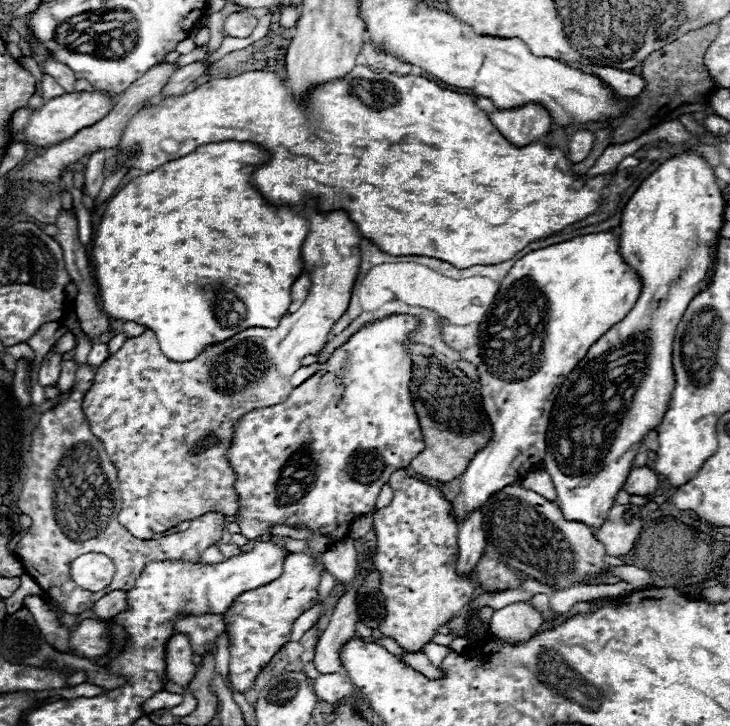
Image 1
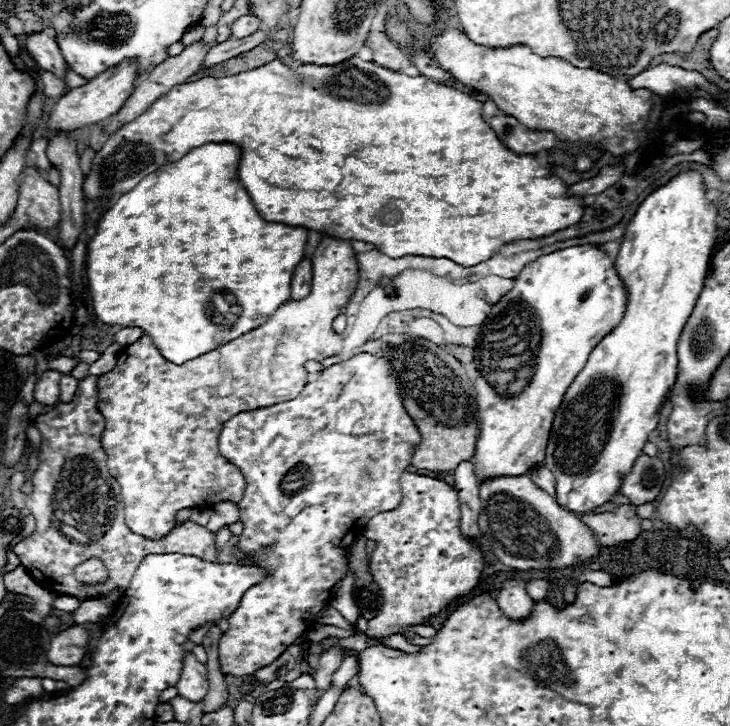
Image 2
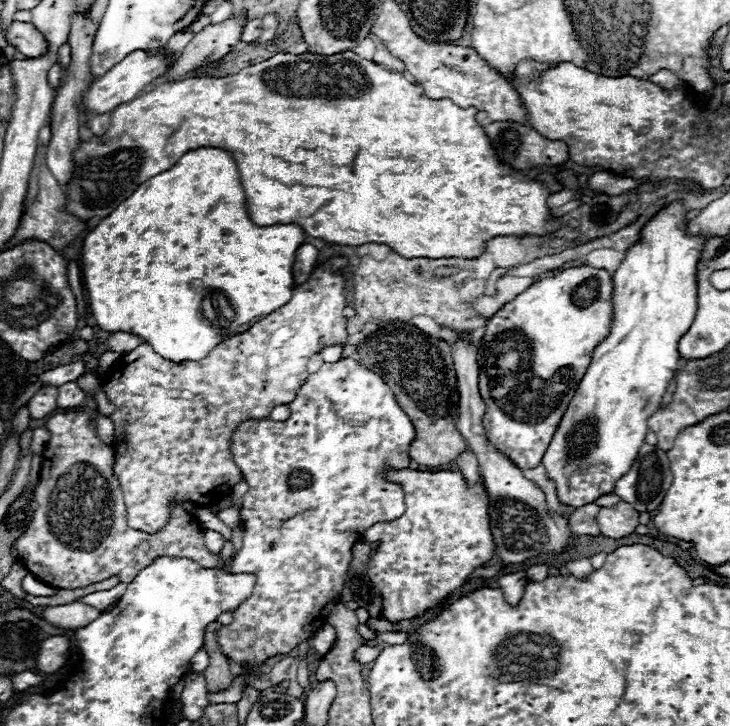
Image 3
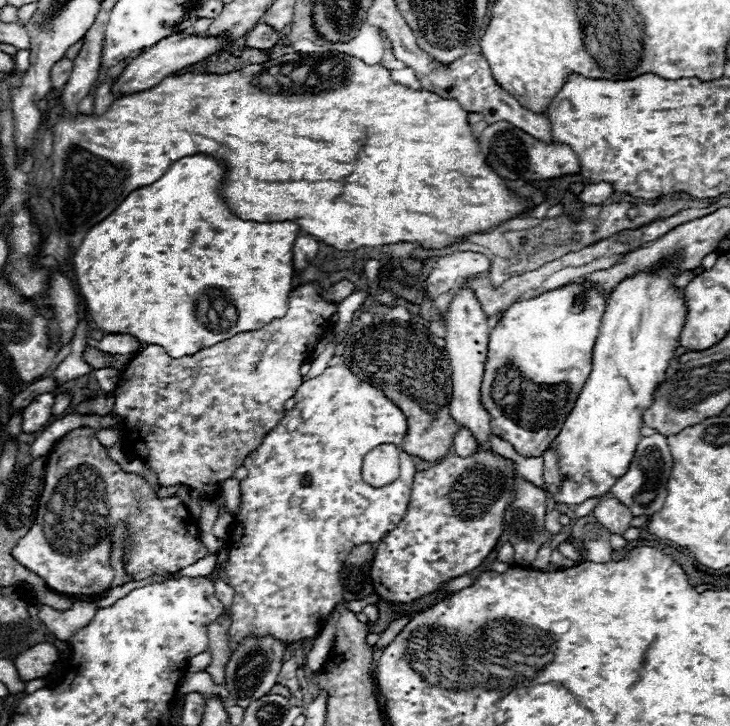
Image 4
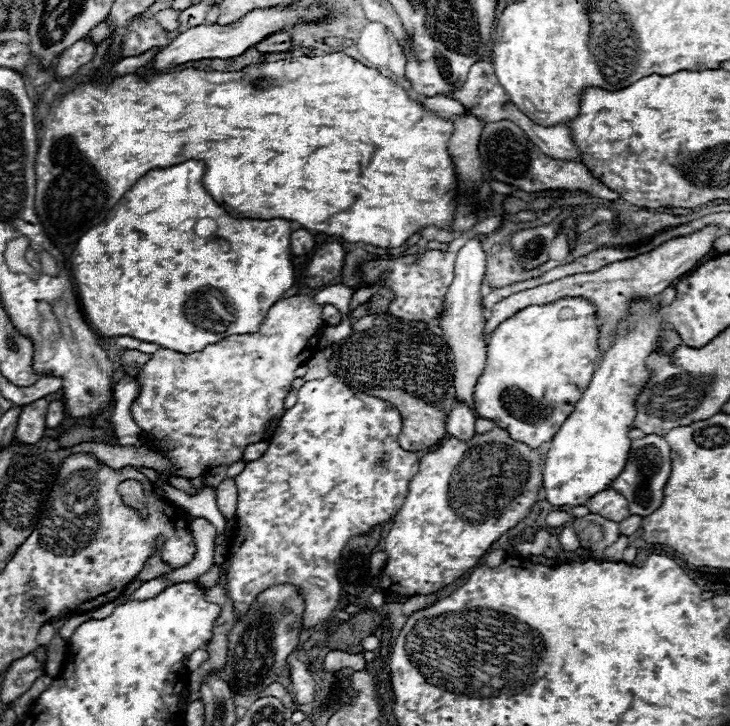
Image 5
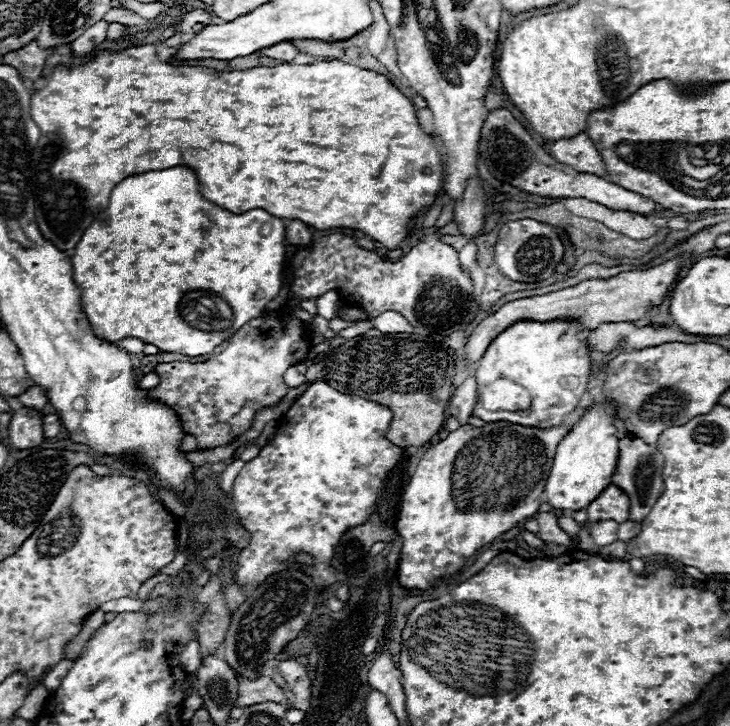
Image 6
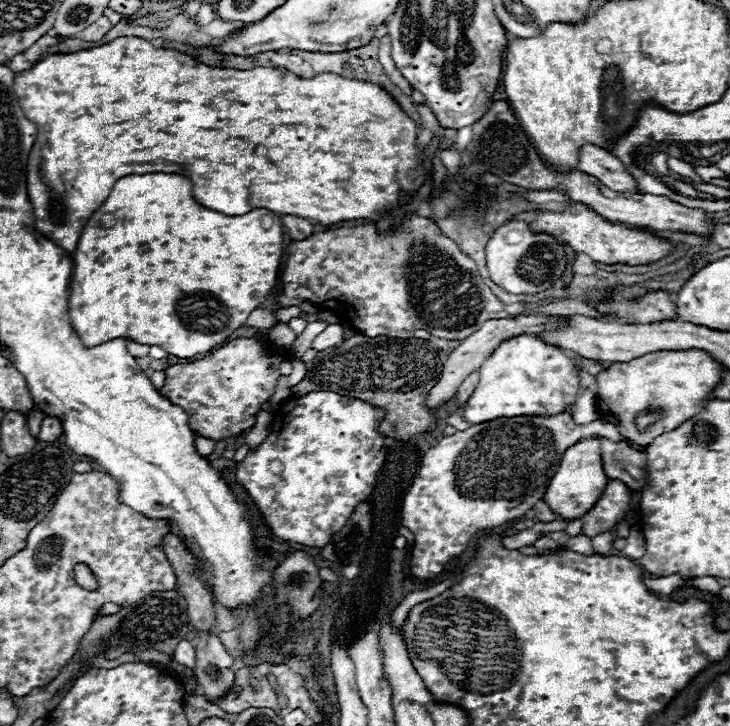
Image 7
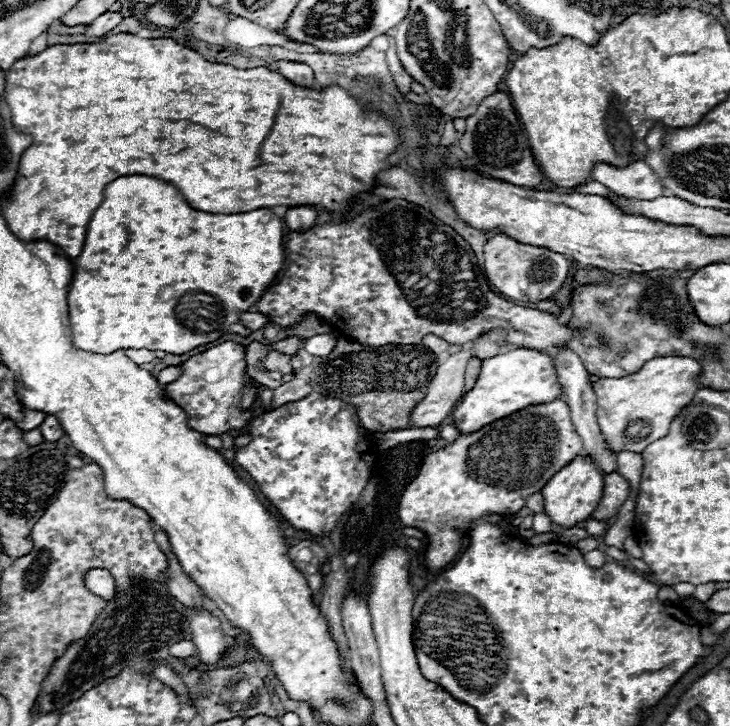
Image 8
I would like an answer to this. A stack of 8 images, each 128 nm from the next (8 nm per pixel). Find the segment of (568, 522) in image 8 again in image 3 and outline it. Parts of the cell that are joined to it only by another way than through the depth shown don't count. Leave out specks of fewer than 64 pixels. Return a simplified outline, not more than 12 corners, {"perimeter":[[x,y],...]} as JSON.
{"perimeter":[[680,202],[612,278],[610,334],[542,458],[580,508],[680,368],[702,238]]}

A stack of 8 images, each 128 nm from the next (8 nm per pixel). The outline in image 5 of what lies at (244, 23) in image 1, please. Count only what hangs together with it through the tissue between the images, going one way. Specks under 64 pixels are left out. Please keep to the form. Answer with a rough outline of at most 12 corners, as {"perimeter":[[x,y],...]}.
{"perimeter":[[288,32],[272,34],[260,44],[258,52],[288,52],[292,48]]}

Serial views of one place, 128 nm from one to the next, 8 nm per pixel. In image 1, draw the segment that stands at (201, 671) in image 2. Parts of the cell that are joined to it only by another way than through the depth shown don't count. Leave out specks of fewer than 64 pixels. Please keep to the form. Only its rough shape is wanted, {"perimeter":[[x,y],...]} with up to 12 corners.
{"perimeter":[[186,634],[166,648],[166,674],[180,688],[196,676]]}

